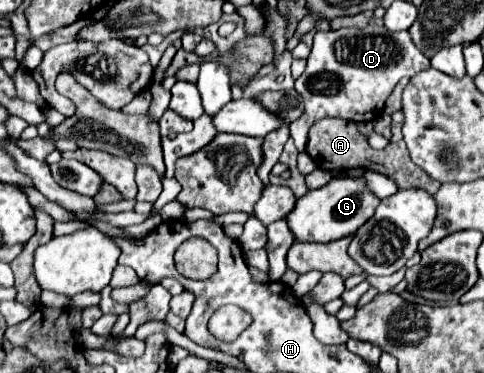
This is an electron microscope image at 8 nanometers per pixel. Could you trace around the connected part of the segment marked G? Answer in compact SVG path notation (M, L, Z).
M331 179L325 187L307 191L303 197L297 199L293 211L285 217L289 223L291 233L295 235L295 241L301 243L329 243L329 241L315 241L315 239L343 239L353 235L365 219L373 215L377 209L379 199L371 195L371 191L361 183L361 179Z

